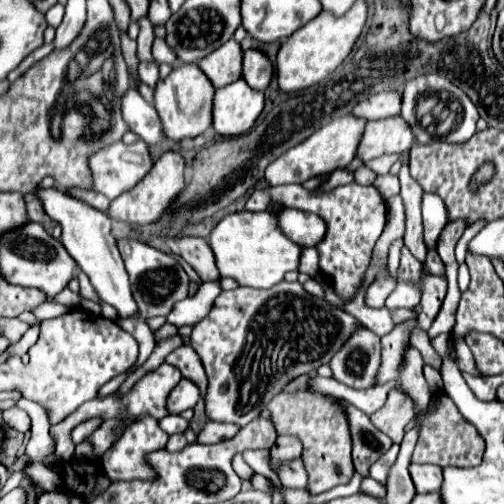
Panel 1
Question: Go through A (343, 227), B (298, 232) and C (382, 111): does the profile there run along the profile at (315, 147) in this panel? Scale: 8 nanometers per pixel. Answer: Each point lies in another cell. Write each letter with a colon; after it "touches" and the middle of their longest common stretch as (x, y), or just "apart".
A: touches (285, 184)
B: apart
C: touches (359, 117)

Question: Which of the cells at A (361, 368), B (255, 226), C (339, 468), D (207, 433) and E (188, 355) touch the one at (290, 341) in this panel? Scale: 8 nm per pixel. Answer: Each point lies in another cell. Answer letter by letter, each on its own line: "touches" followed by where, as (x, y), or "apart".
A: touches (344, 343)
B: touches (262, 288)
C: touches (271, 399)
D: touches (227, 422)
E: touches (203, 368)

